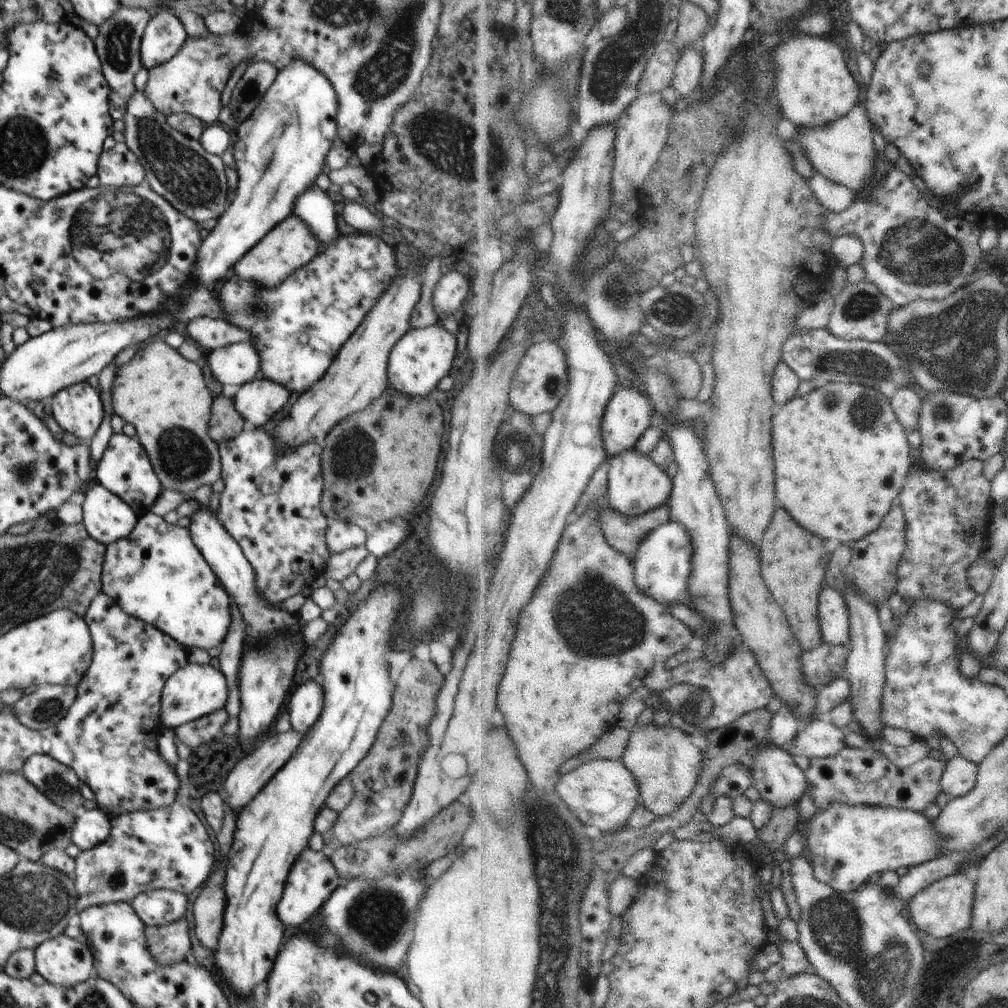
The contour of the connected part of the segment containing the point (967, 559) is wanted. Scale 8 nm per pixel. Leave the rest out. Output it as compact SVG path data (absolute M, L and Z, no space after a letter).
M918 449L914 451L914 461L916 464L913 464L910 482L907 482L899 499L908 519L908 550L900 565L899 594L903 597L904 604L939 600L950 604L952 610L962 610L977 595L968 584L966 572L980 556L984 540L988 536L991 482L982 473L983 460L980 459L969 460L954 470L924 470Z

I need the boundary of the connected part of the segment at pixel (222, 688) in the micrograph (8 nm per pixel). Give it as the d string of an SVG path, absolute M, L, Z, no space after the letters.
M188 662L166 679L160 696L160 720L164 728L174 729L224 708L228 682L220 669Z

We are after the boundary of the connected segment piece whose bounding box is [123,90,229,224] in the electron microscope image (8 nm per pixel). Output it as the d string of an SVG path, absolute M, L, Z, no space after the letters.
M137 90L132 98L128 98L123 122L125 124L123 133L126 146L139 158L140 164L142 164L146 173L145 183L156 194L166 198L178 212L182 212L186 218L190 218L198 224L209 218L219 219L226 212L229 205L226 195L229 186L226 183L225 164L220 156L206 152L200 141L174 130L168 124L168 118L157 108L154 108L154 104L148 100L148 96L142 91Z

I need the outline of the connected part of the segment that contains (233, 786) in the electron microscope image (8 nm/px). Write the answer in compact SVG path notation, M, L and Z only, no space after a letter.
M290 729L287 732L270 733L270 738L266 736L260 744L256 745L249 753L244 754L244 758L239 760L238 764L229 772L225 781L225 791L222 794L227 806L234 810L234 814L238 816L240 810L254 800L254 796L264 788L264 784L288 762L288 758L292 756L292 752L296 750L296 746L300 744L302 736L296 730Z

